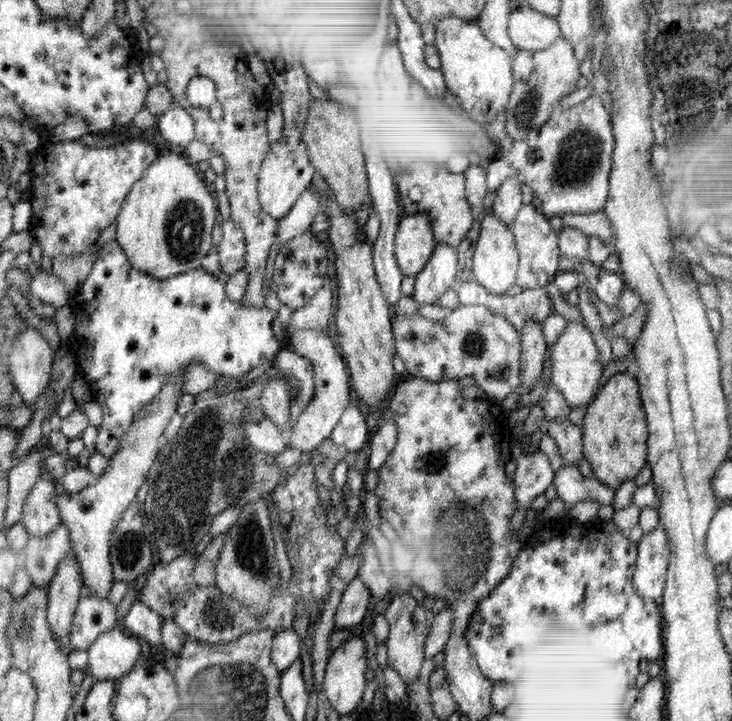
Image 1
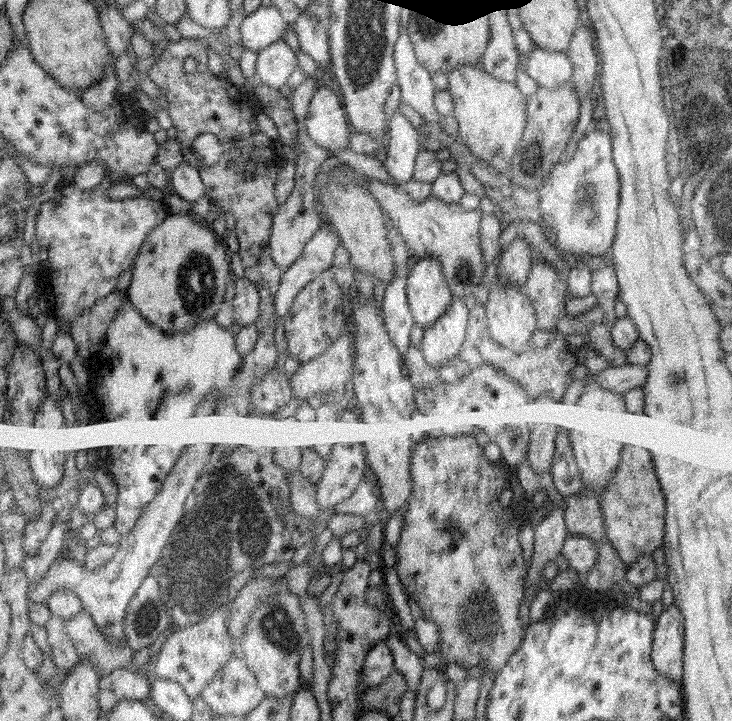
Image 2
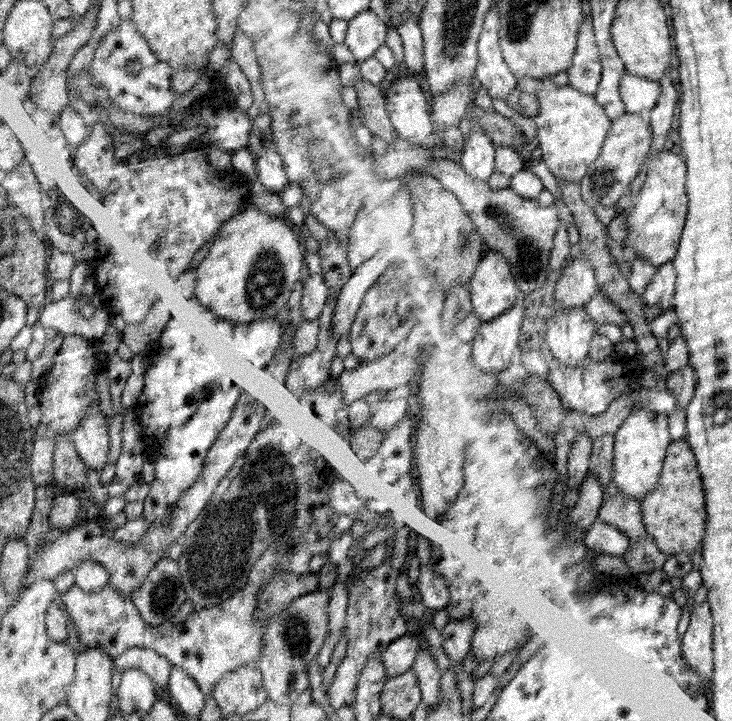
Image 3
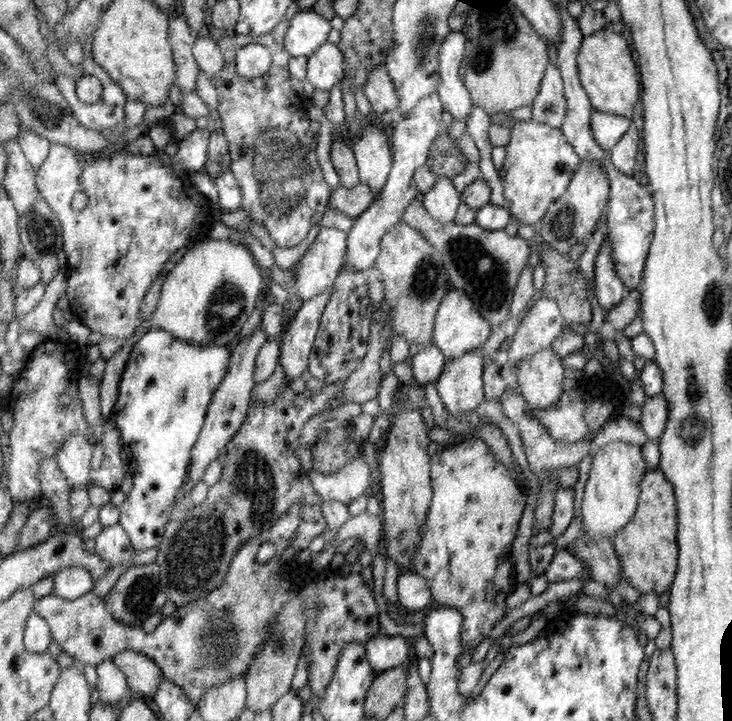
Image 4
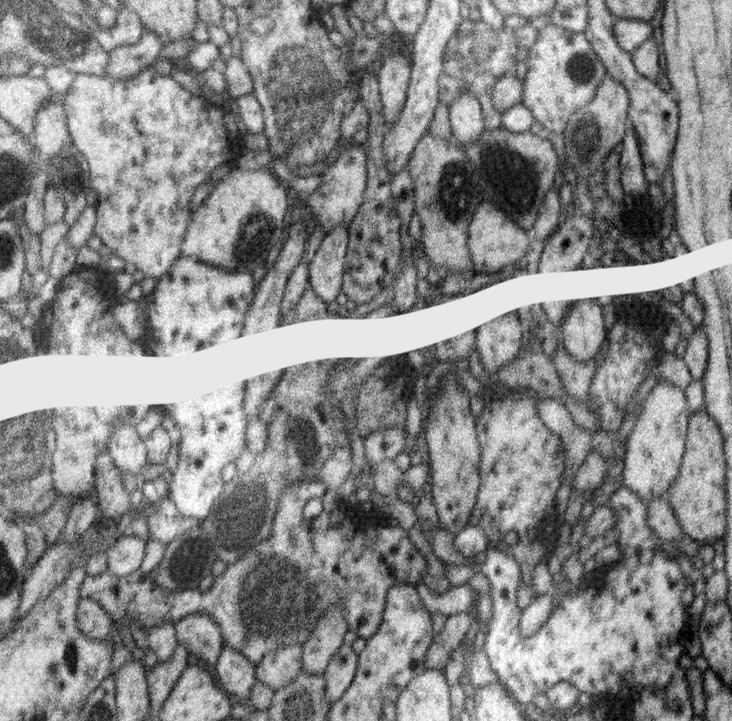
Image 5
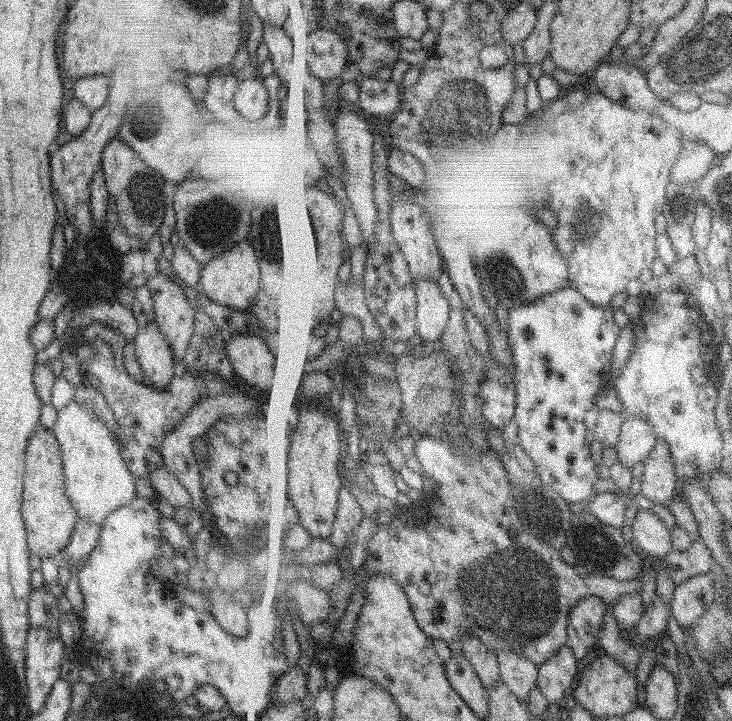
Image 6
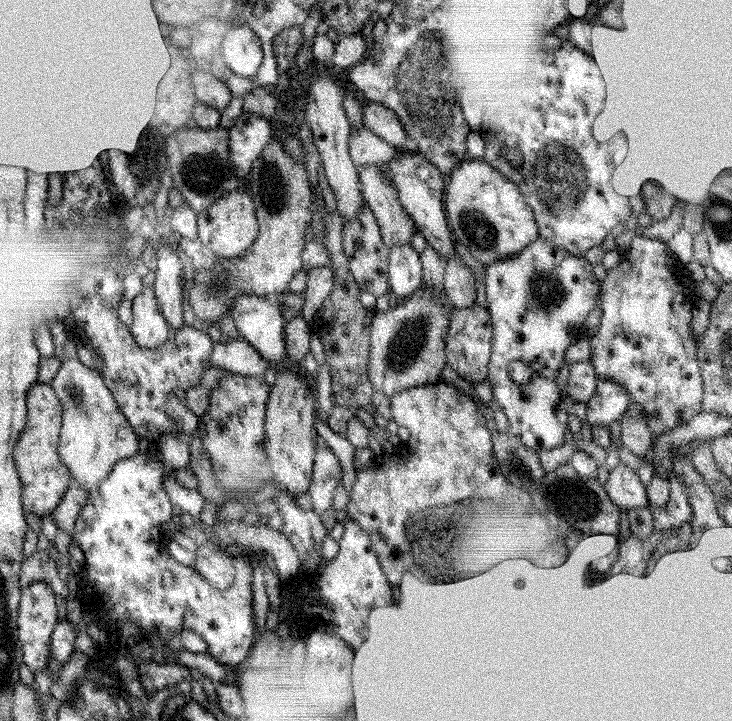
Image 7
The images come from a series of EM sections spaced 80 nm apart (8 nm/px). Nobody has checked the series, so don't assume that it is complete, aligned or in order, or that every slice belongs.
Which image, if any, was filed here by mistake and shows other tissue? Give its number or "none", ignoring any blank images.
none

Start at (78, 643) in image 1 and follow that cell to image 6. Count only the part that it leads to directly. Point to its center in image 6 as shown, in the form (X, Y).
(583, 624)

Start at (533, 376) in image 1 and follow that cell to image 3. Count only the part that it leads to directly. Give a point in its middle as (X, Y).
(578, 461)

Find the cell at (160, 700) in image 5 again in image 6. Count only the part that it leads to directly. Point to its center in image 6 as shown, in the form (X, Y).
(610, 637)

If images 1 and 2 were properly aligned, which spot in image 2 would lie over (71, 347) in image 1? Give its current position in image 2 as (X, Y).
(87, 403)

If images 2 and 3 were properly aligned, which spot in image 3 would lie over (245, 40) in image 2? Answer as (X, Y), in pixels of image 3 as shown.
(339, 6)

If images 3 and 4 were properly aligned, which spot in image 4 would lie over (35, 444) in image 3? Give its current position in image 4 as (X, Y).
(12, 448)

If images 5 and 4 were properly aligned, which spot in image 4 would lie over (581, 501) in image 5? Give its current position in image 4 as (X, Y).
(531, 553)

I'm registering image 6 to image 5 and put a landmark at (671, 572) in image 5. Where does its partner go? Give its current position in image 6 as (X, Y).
(86, 581)

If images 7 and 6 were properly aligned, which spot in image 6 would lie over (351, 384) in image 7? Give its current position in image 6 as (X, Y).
(375, 435)

